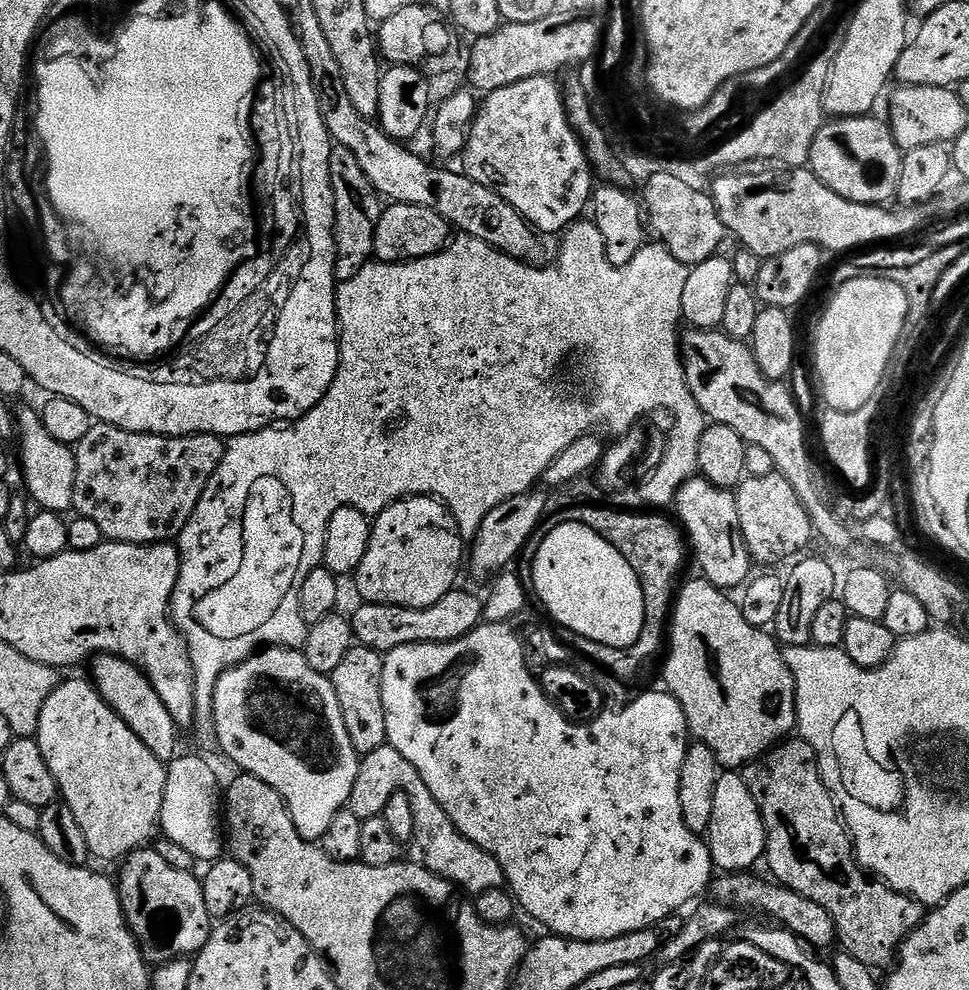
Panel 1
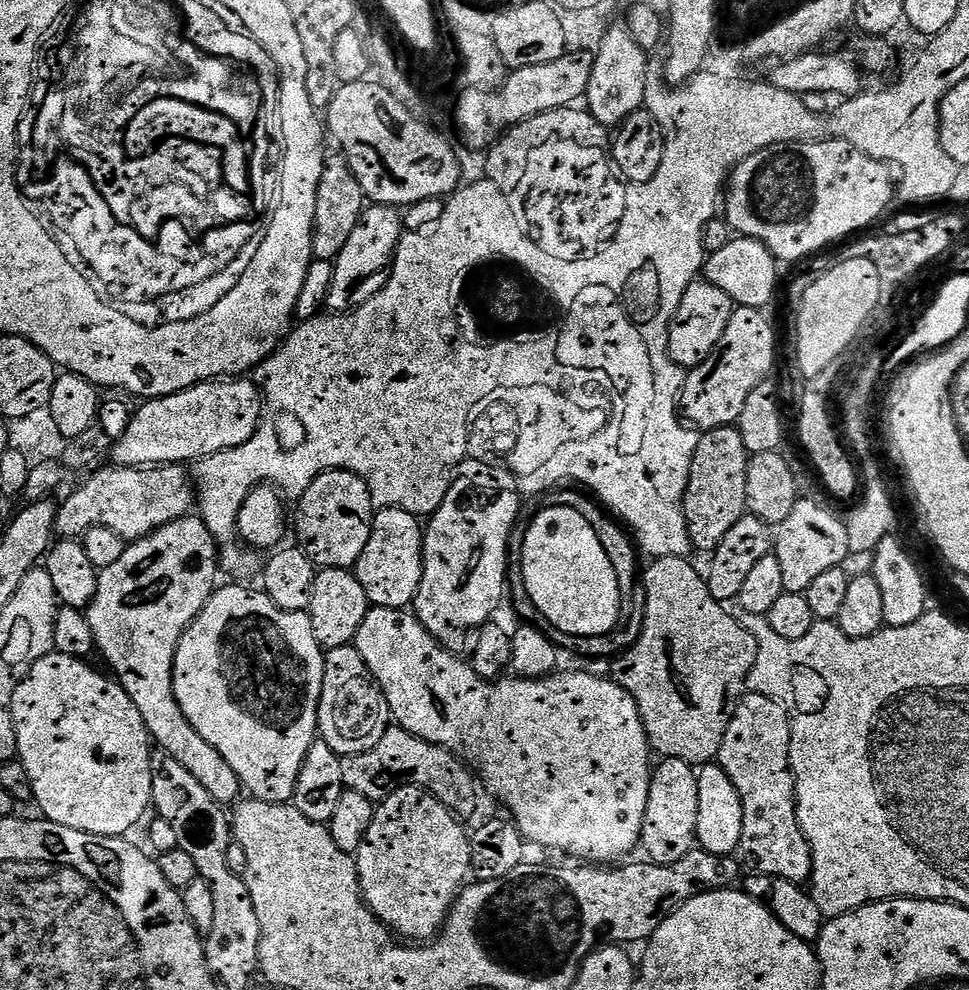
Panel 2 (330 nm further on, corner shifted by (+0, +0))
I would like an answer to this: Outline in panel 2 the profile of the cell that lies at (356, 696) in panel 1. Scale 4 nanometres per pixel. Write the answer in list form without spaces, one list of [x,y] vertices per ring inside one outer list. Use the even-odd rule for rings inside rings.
[[[352,644],[338,646],[337,648],[327,649],[324,653],[324,681],[322,682],[322,694],[320,695],[320,705],[318,706],[318,729],[319,739],[330,746],[340,757],[362,754],[386,734],[386,730],[393,723],[392,711],[386,702],[384,692],[380,685],[372,676],[372,672],[366,666],[362,654]]]

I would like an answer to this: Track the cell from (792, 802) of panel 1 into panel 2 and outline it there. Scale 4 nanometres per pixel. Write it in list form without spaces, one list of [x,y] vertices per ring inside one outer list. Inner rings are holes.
[[[751,690],[745,691],[740,699],[736,702],[736,707],[732,710],[732,721],[726,726],[726,734],[722,738],[722,746],[718,763],[722,770],[726,770],[726,774],[730,778],[730,782],[734,782],[734,786],[738,790],[738,794],[742,798],[742,838],[740,839],[739,851],[744,852],[744,856],[767,878],[775,878],[777,880],[785,880],[791,884],[807,885],[812,878],[812,851],[808,845],[808,839],[802,834],[800,823],[798,822],[798,814],[796,813],[796,779],[792,773],[792,763],[788,755],[790,754],[790,742],[792,741],[792,720],[788,716],[788,709],[784,707],[780,701],[770,698],[766,694],[758,694]]]

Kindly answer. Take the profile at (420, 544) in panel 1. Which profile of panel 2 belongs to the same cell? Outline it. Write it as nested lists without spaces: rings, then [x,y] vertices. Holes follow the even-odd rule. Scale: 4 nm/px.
[[[381,508],[372,517],[370,542],[355,566],[358,582],[366,590],[369,605],[377,608],[407,609],[416,599],[424,569],[424,528],[413,512]]]

